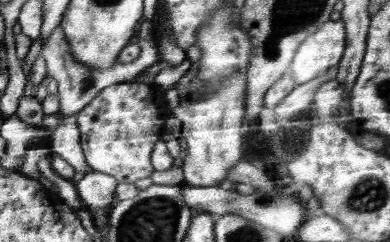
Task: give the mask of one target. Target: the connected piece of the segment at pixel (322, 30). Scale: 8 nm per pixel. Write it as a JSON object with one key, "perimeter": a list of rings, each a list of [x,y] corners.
{"perimeter":[[[342,20],[327,22],[302,42],[290,64],[295,83],[301,85],[337,67],[346,50],[346,24]]]}

